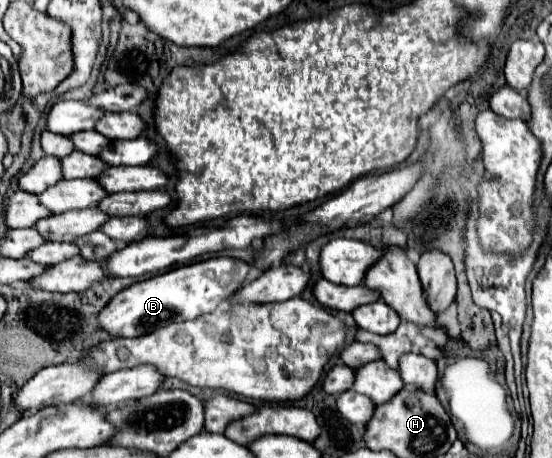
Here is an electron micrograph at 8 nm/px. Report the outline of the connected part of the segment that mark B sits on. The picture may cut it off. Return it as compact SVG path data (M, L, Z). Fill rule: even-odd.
M212 257L208 261L182 265L146 281L132 283L130 287L116 293L98 313L98 327L110 337L140 337L170 323L192 321L222 305L222 301L244 283L248 269L250 267L244 261Z

